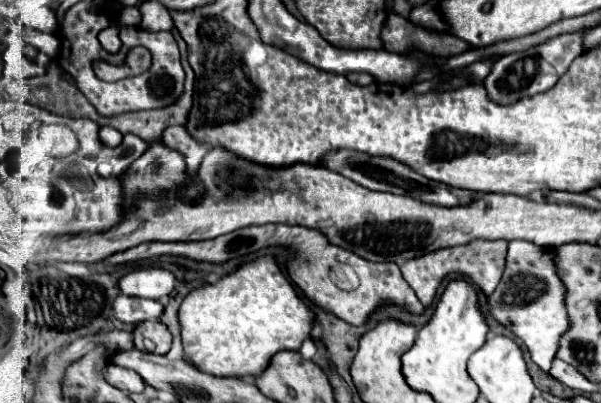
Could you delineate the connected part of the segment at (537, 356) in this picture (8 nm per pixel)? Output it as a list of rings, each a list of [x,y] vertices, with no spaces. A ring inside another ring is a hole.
[[[510,241],[504,277],[494,293],[488,295],[488,313],[492,319],[526,345],[532,361],[544,373],[550,371],[550,363],[556,357],[558,337],[568,329],[564,285],[558,279],[552,257],[552,249],[540,249],[530,241]]]

